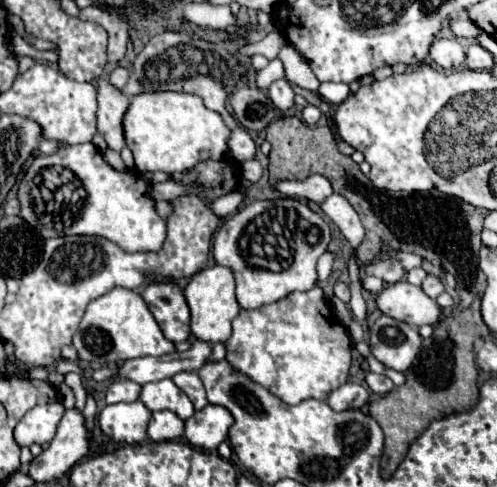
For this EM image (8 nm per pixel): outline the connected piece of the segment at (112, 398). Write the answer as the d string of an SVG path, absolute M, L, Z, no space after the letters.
M118 378L114 380L108 390L106 390L106 402L108 404L116 404L116 402L134 402L138 400L140 394L140 384L126 380L126 378Z

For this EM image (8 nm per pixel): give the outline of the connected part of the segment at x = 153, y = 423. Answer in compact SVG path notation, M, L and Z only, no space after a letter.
M162 410L162 412L152 412L150 424L148 424L148 436L156 442L164 442L164 440L176 440L184 434L184 422L172 414L170 410Z

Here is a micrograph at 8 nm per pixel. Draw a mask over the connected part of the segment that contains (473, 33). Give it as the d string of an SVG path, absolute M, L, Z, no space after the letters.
M458 18L458 20L450 20L450 30L454 32L456 38L466 38L466 40L476 40L480 30L478 26L470 20L470 18Z

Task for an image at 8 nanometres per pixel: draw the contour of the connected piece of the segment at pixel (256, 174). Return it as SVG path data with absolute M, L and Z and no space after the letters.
M256 158L244 162L244 164L242 164L242 174L244 174L244 178L246 178L248 182L252 182L252 184L258 182L260 176L262 176L262 166L260 166L260 162L258 162Z

